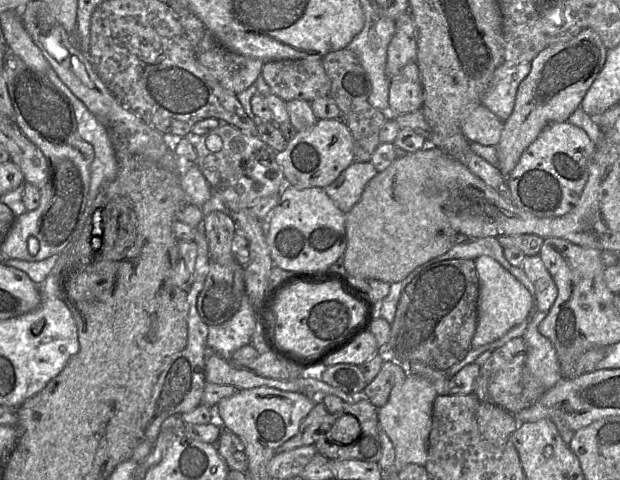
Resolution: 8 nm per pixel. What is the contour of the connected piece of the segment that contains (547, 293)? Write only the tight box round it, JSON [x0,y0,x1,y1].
[522,254,558,312]

